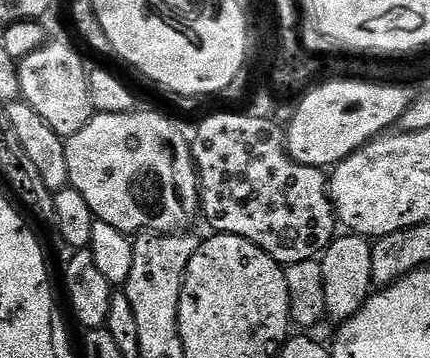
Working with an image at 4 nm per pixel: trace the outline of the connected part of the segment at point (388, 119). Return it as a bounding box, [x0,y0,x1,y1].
[285,77,412,169]

